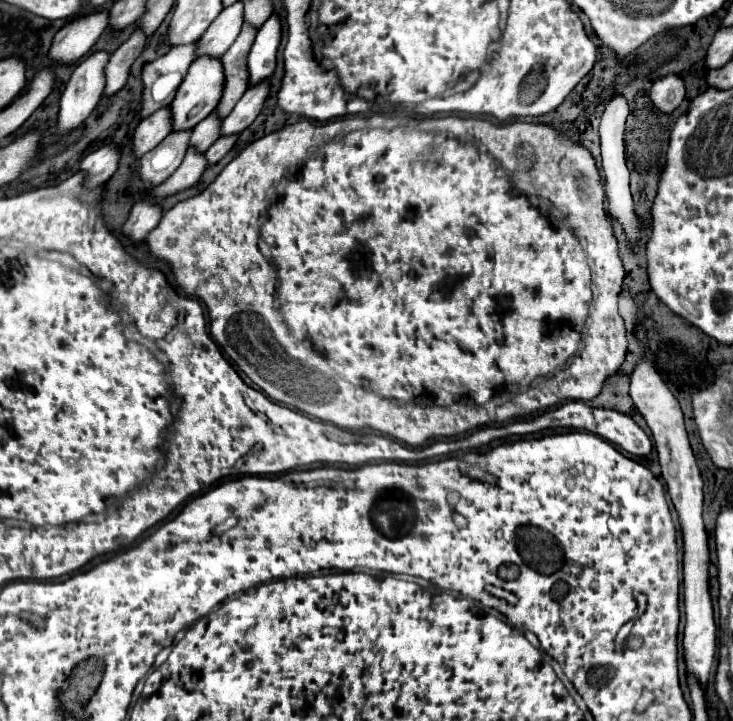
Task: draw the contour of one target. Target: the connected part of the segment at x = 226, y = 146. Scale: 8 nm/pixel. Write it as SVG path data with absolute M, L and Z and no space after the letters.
M221 136L221 138L205 152L205 158L209 160L209 164L219 162L219 160L233 148L235 140L237 140L237 136Z

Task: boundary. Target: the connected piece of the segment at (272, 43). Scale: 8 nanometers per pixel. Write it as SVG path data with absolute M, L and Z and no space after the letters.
M271 14L269 20L259 28L257 38L249 52L249 80L251 84L269 78L275 70L275 56L281 44L281 22L277 14Z

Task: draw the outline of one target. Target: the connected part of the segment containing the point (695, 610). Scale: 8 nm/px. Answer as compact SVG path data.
M641 360L641 364L631 374L631 398L637 406L637 410L643 414L647 426L653 432L655 448L659 454L661 474L667 484L667 492L673 500L673 506L679 516L679 524L683 530L683 586L685 586L685 614L687 614L687 626L685 626L685 662L687 672L695 674L695 678L707 688L707 682L711 678L713 670L713 656L715 656L715 620L713 620L713 602L709 592L709 538L703 526L703 478L699 474L685 424L683 424L683 412L679 408L677 398L669 392L657 370L651 362Z

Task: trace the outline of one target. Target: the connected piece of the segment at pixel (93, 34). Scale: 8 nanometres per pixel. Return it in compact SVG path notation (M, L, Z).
M97 10L65 24L53 38L49 58L61 64L77 62L91 50L101 32L107 28L107 20L109 10Z

